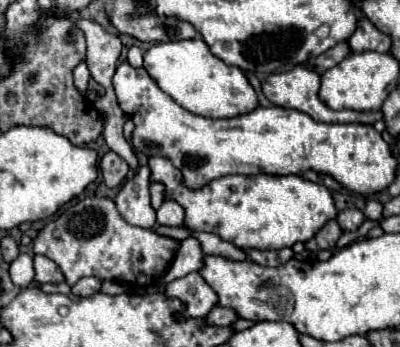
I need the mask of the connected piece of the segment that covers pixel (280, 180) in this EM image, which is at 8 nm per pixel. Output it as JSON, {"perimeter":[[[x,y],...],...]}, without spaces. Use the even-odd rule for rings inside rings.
{"perimeter":[[[163,157],[149,159],[151,183],[165,185],[165,199],[179,203],[185,211],[183,225],[189,231],[215,233],[239,249],[283,249],[297,241],[309,241],[329,219],[337,217],[331,191],[301,175],[227,175],[213,179],[201,189],[183,185],[183,175]]]}

